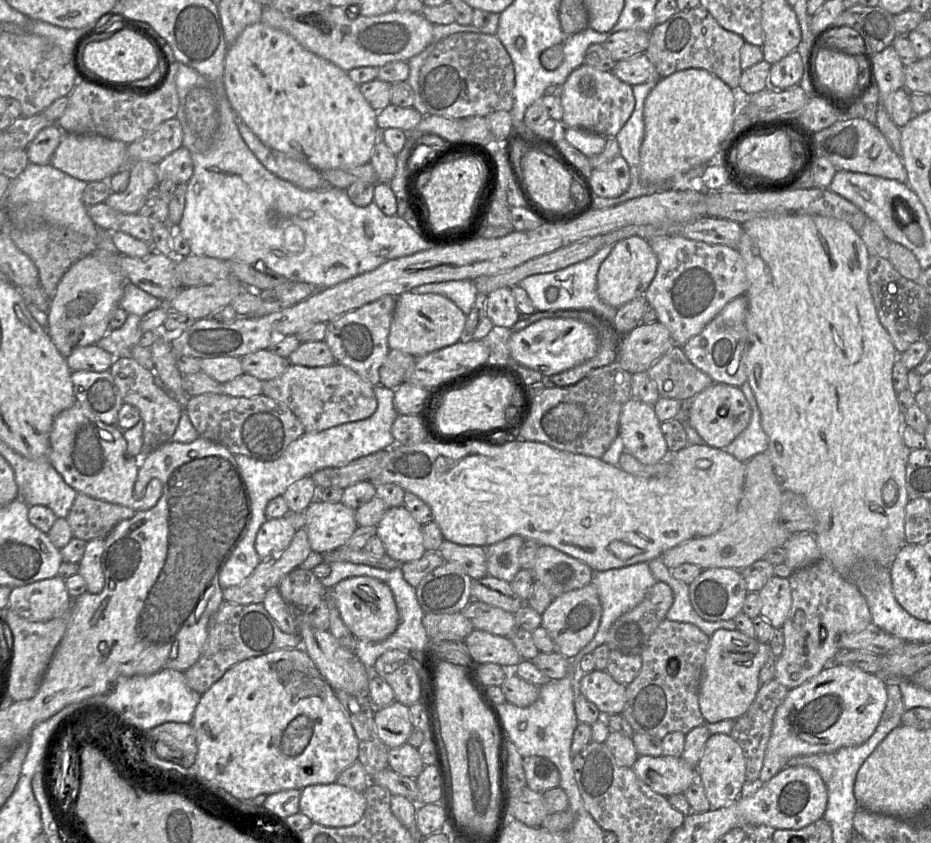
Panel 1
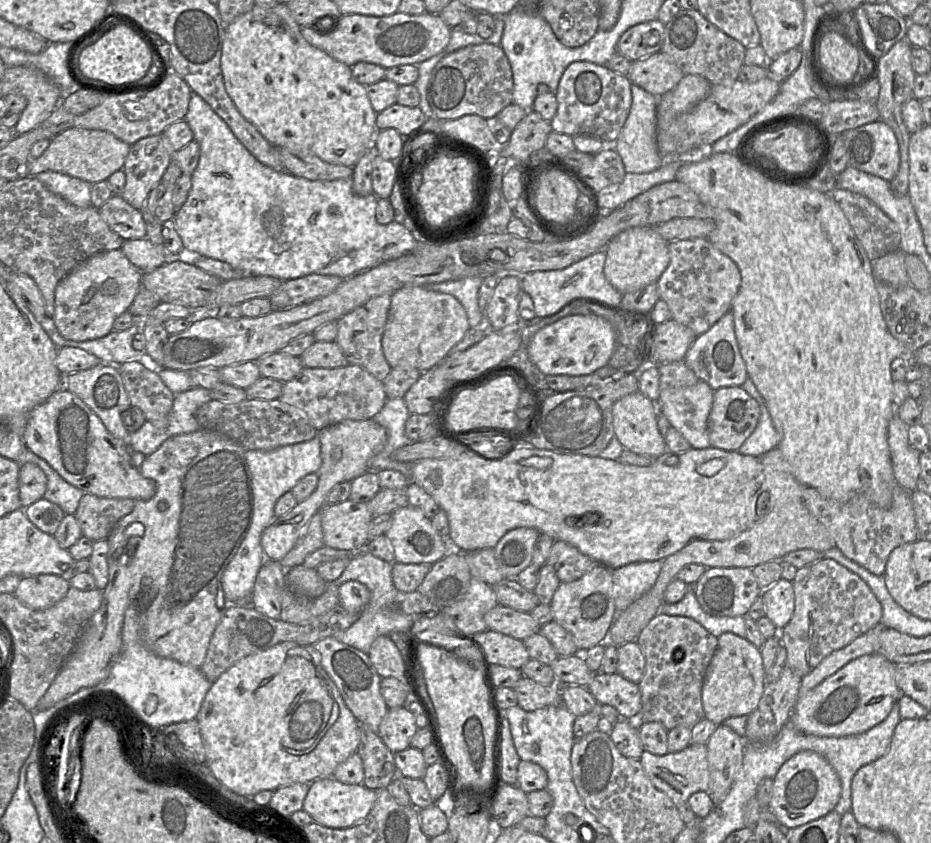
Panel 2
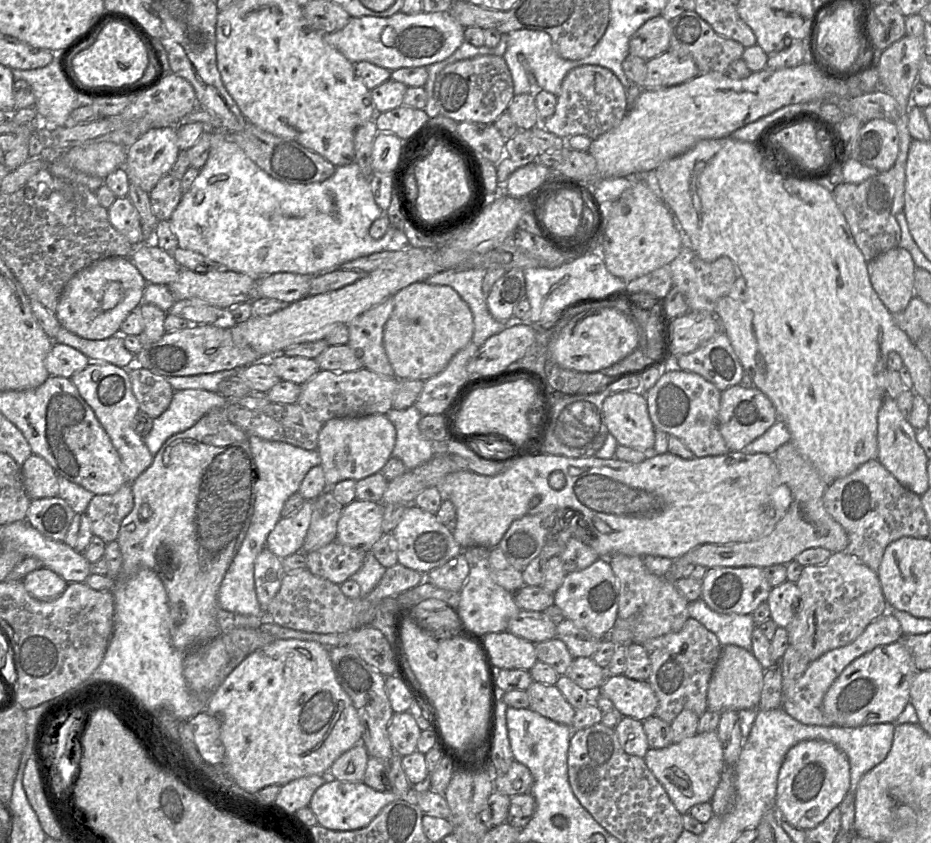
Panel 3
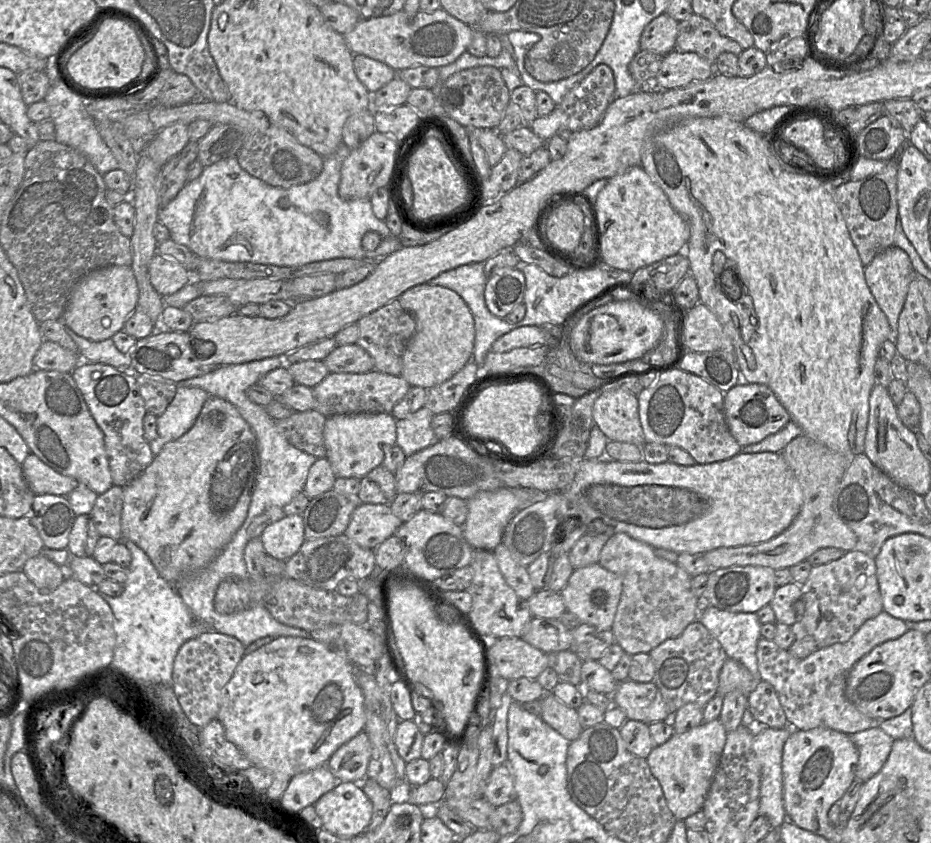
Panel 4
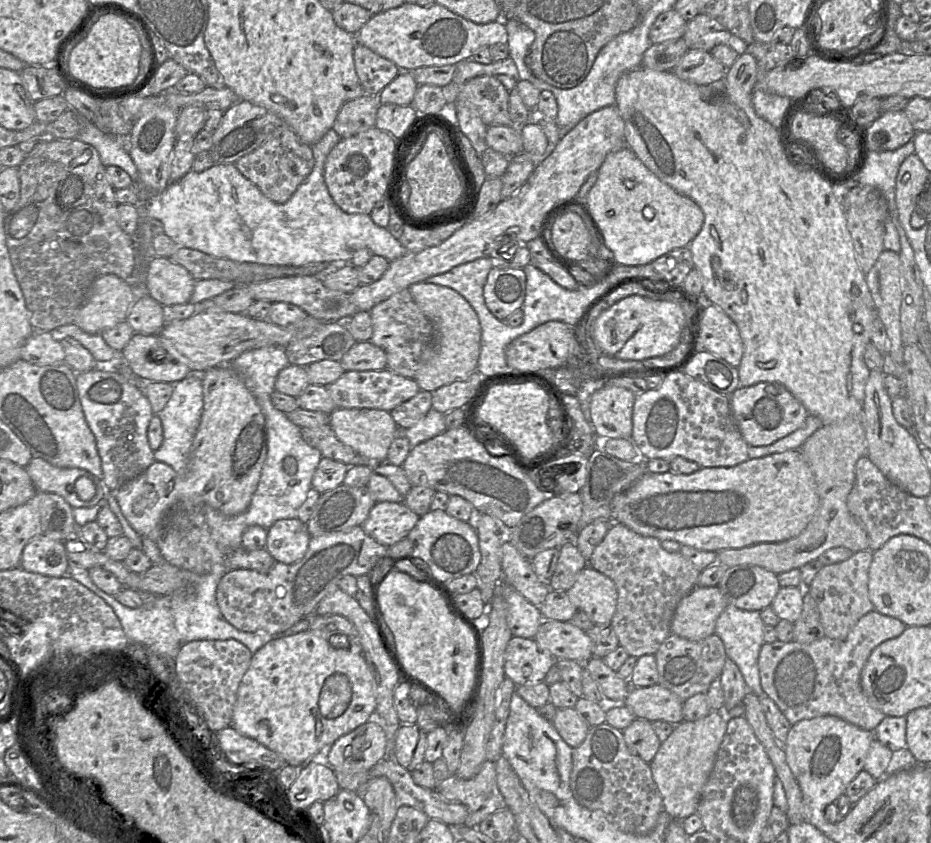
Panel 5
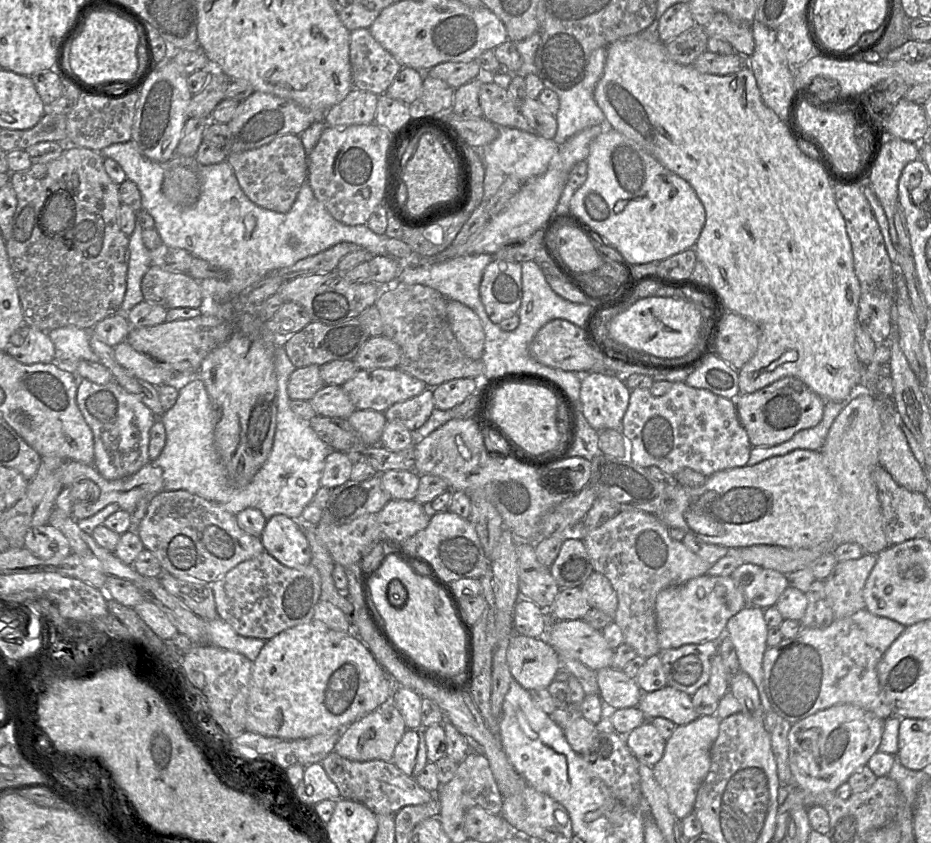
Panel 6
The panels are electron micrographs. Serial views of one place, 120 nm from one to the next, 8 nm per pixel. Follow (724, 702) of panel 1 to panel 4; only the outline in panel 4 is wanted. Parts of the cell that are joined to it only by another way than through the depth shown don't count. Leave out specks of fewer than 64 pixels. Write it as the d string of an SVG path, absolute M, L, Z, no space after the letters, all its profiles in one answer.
M727 657L719 674L717 694L725 696L731 691L738 690L748 696L758 683L742 663Z

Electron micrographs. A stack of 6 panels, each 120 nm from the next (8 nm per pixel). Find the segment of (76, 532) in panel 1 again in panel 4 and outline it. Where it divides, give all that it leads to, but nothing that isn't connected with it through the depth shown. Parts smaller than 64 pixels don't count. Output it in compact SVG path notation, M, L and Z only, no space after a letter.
M112 486L98 495L90 513L101 537L109 537L121 542L121 516L123 510L123 487Z

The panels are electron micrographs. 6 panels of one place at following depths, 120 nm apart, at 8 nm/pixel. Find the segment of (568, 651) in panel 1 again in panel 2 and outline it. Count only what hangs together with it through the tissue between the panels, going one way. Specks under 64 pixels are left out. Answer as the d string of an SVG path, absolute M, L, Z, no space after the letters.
M596 563L581 578L560 583L555 591L550 608L553 621L569 632L580 652L604 643L608 639L608 630L614 622L615 603L613 598L612 569Z

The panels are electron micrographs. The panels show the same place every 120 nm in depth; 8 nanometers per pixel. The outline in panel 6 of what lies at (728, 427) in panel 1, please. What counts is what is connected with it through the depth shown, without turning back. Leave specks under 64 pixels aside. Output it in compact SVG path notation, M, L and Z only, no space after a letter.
M787 376L753 393L739 394L735 405L751 446L770 447L789 440L800 430L816 426L822 419L825 400L800 379Z

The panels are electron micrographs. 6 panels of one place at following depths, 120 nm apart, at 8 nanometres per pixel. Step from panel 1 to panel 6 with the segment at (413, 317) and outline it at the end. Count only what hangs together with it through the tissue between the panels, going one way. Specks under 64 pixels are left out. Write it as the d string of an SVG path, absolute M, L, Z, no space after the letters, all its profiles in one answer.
M448 300L446 311L450 327L462 352L471 359L481 359L485 334L477 314L455 300Z

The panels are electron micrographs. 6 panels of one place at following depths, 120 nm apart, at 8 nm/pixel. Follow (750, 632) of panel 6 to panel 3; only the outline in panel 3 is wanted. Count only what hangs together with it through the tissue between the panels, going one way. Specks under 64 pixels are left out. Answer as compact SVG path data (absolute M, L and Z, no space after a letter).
M703 599L691 601L688 606L689 616L698 620L708 630L713 632L722 646L736 645L746 650L752 649L752 633L757 626L751 614L719 613L711 609Z

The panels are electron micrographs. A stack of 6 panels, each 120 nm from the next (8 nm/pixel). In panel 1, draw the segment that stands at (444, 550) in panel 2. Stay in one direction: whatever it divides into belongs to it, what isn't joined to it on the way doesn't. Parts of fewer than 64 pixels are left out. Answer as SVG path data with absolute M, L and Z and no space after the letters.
M401 505L386 512L376 526L376 536L383 543L386 555L404 564L418 560L426 553L422 527Z

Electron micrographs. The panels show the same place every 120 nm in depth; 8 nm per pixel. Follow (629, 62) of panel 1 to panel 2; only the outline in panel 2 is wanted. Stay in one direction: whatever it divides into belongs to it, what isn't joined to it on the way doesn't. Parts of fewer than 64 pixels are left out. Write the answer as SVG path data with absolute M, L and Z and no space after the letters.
M660 51L633 61L627 77L632 84L660 97L673 89L684 73L668 55Z

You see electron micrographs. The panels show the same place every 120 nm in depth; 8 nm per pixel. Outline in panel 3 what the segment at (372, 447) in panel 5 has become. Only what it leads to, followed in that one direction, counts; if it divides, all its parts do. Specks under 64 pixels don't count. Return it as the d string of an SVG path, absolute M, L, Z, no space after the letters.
M384 414L337 417L325 422L319 432L317 450L327 489L340 481L359 481L381 471L392 457L395 442L395 426Z

